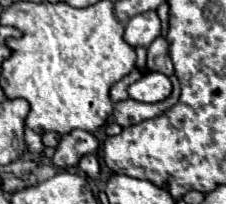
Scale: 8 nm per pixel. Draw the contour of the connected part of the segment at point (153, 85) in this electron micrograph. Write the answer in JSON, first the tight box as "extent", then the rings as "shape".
{"extent":[128,72,172,104],"shape":[[[144,72],[144,76],[128,88],[132,100],[148,102],[148,104],[166,100],[170,92],[172,92],[172,82],[168,76],[160,72]]]}

